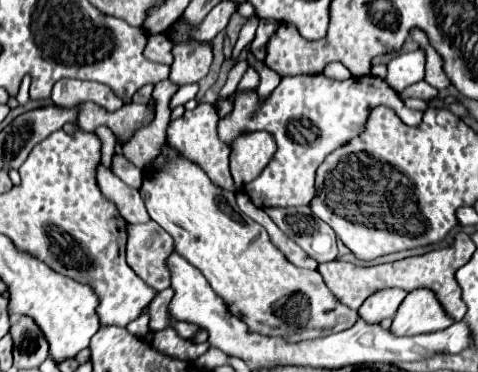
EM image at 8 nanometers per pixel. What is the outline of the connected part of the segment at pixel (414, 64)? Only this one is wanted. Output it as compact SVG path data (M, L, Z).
M415 50L407 54L397 54L387 66L385 80L395 92L401 92L411 84L421 82L423 76L425 76L425 58L421 50Z

